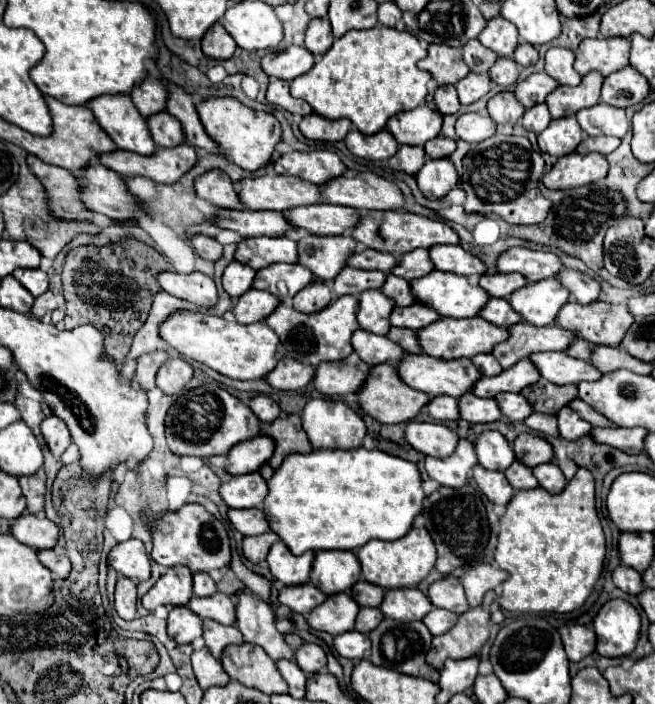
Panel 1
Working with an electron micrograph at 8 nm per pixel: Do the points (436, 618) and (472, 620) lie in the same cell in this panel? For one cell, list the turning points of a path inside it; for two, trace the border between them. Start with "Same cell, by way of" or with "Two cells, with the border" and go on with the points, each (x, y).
Two cells, with the border (433, 637), (439, 636), (440, 634), (445, 634), (446, 632), (448, 632), (448, 630), (451, 630), (456, 625), (458, 615)

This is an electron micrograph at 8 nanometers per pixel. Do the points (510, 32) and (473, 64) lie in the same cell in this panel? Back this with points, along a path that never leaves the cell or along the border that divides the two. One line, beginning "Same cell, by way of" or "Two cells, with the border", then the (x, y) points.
Two cells, with the border (477, 39), (480, 40), (480, 42), (486, 48), (493, 50), (499, 57)

